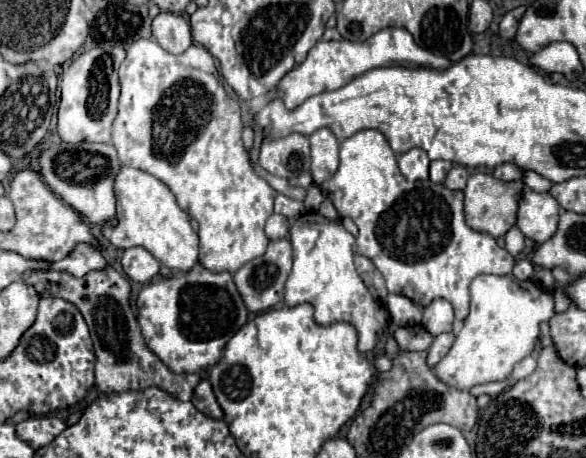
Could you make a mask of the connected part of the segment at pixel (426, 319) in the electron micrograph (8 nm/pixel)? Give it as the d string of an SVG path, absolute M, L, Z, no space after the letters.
M433 300L423 312L423 326L431 336L439 336L443 332L453 332L453 308L447 300Z

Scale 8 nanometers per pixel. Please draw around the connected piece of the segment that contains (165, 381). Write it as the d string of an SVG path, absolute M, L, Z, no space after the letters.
M107 268L105 272L89 272L83 278L75 278L75 276L67 276L67 272L55 272L55 270L27 270L23 274L23 282L31 284L39 296L59 296L71 304L75 304L79 308L79 312L83 314L89 332L91 332L91 340L93 340L93 348L95 348L95 356L97 356L97 364L95 364L95 386L99 392L103 394L113 394L113 392L125 392L125 390L143 390L149 386L157 386L165 392L169 392L171 396L179 398L179 400L191 400L195 386L201 382L199 374L175 374L171 372L149 348L147 342L143 338L139 320L137 320L137 310L131 306L129 296L131 296L131 284L125 276L121 276L119 272L115 272L113 268Z

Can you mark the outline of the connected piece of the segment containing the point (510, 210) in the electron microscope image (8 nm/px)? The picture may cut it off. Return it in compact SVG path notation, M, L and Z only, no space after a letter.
M477 172L467 180L465 188L465 216L467 224L471 228L487 232L491 236L503 236L511 224L515 224L515 212L517 212L517 200L515 192L519 192L519 184L503 184L501 180L495 180L491 174Z

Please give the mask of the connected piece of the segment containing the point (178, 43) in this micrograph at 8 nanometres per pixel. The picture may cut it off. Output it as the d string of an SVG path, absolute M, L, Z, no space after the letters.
M161 12L153 20L153 36L171 54L183 54L193 44L191 28L187 20L179 14Z

